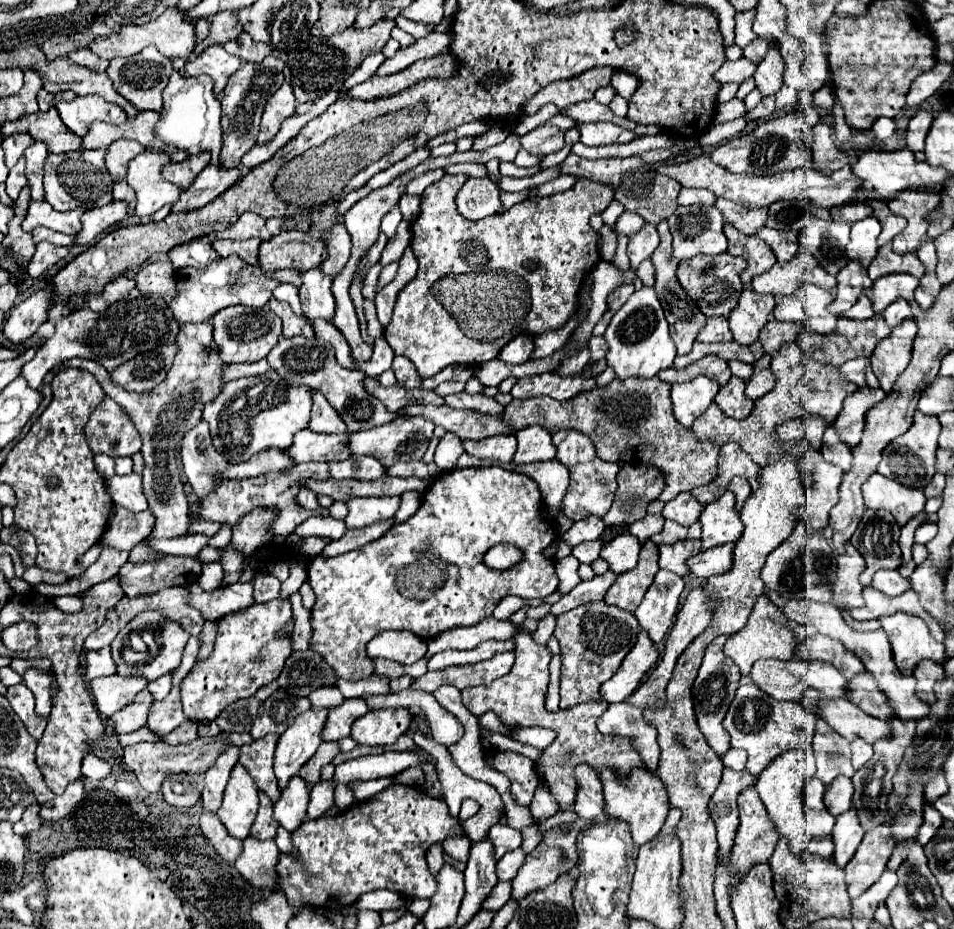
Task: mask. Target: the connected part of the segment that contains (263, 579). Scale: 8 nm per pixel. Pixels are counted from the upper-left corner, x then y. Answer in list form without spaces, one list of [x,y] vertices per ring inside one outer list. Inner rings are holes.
[[[255,575],[253,579],[253,599],[255,603],[267,603],[279,597],[281,581],[273,575]]]

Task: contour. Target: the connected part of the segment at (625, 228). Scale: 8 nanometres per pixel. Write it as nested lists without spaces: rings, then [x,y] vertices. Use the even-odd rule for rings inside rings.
[[[625,211],[625,213],[619,217],[615,229],[617,229],[617,233],[631,235],[631,231],[637,231],[639,227],[643,227],[643,223],[645,223],[645,221],[643,221],[637,213],[629,213],[629,211]]]

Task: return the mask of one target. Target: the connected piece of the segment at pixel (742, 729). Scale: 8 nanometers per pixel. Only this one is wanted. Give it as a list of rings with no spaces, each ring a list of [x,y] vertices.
[[[743,681],[739,685],[723,725],[731,735],[731,747],[747,751],[747,771],[751,771],[753,775],[759,775],[783,751],[811,751],[815,757],[815,717],[809,711],[805,711],[799,703],[771,699],[769,695],[753,687],[749,681]]]

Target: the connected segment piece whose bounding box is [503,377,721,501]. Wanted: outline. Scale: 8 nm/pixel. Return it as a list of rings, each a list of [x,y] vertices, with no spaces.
[[[659,377],[651,379],[613,379],[605,387],[595,387],[591,391],[579,393],[569,401],[555,401],[551,397],[531,397],[531,399],[513,399],[503,413],[503,421],[511,423],[515,431],[541,425],[547,431],[559,429],[577,429],[583,435],[591,437],[595,453],[603,461],[629,463],[635,455],[639,461],[649,463],[659,469],[665,479],[665,489],[657,497],[659,501],[673,499],[679,491],[691,491],[699,485],[707,485],[717,475],[717,455],[719,447],[711,441],[697,441],[691,429],[683,429],[671,409],[669,385]]]

